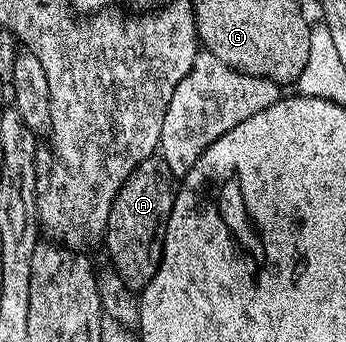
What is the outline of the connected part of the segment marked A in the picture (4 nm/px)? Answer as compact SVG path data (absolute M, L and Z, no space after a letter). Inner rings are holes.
M159 155L145 159L130 173L110 209L105 234L113 270L118 269L119 265L151 265L151 257L155 257L155 249L158 248L151 237L159 232L159 221L172 214L167 205L173 205L176 192L170 169Z

